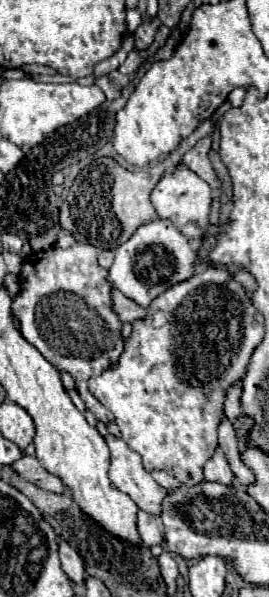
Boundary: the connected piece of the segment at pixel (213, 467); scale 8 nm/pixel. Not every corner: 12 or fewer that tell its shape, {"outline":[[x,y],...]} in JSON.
{"outline":[[222,448],[204,464],[204,480],[224,486],[234,484]]}

